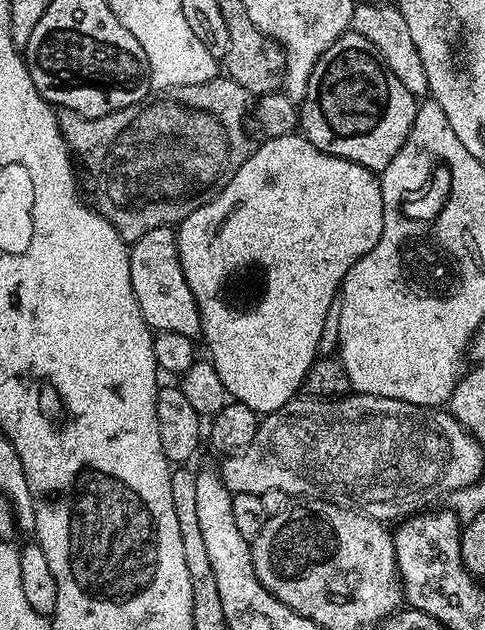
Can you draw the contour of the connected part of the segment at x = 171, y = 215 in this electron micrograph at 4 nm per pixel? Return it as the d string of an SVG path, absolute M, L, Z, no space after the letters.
M218 77L199 85L167 87L157 94L144 103L136 103L103 117L88 119L74 111L57 111L61 136L79 172L80 190L87 196L93 210L98 211L129 245L151 229L180 225L187 216L195 213L195 209L210 203L231 177L239 173L255 150L255 142L245 128L245 119L247 123L251 111L251 96L233 79Z

